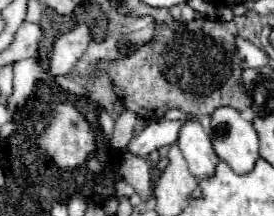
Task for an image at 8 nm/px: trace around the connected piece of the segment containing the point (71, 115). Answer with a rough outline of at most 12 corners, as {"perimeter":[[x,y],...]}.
{"perimeter":[[69,103],[55,107],[39,147],[61,169],[95,151],[87,119]]}

